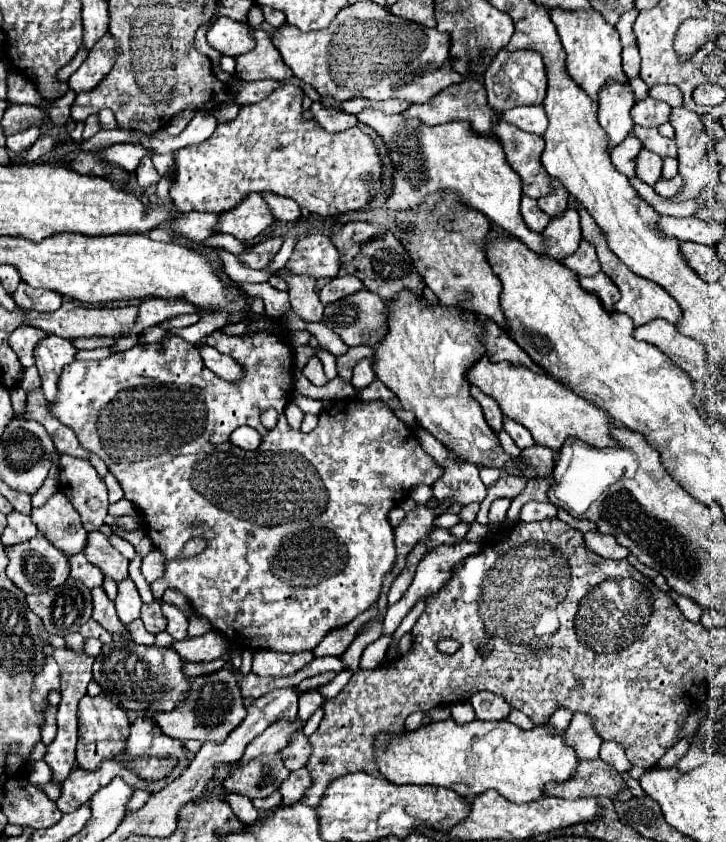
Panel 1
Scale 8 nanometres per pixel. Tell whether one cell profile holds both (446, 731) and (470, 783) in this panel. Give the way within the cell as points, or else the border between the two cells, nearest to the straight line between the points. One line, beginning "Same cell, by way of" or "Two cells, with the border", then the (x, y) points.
Same cell, by way of (453, 757)

